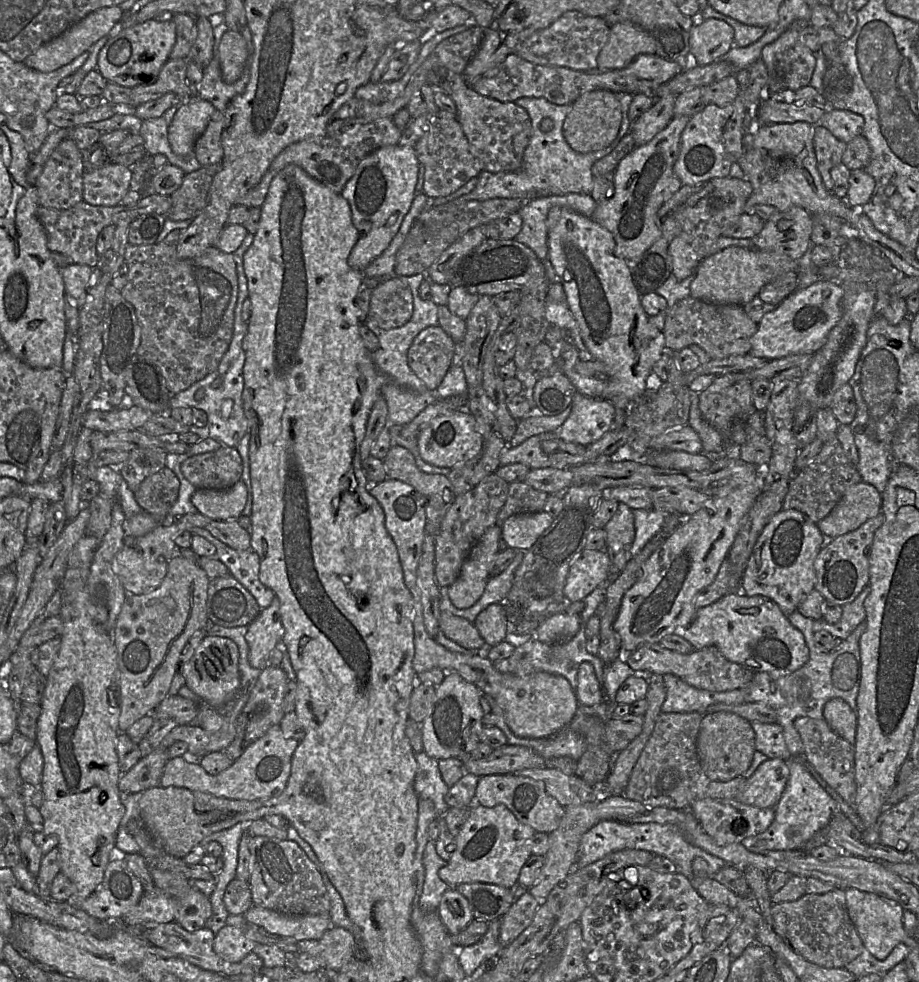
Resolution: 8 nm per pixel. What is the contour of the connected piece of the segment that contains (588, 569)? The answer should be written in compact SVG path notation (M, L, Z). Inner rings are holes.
M582 550L569 568L564 595L566 602L584 600L609 577L610 559L605 550Z

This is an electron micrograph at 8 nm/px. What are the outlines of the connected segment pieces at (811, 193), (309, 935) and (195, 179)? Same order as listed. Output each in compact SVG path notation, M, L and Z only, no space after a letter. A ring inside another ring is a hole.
M807 122L759 125L753 135L744 134L744 152L737 162L745 174L743 180L748 180L753 187L745 203L745 213L754 214L758 205L774 206L779 211L799 206L811 215L827 213L840 218L847 226L852 224L859 210L827 190L817 169L813 145L815 126Z
M252 906L244 918L263 928L268 934L291 937L296 940L317 940L332 926L331 915L286 915L273 910Z
M222 163L202 166L185 174L180 187L170 195L172 206L166 215L173 221L194 219L205 208L214 176L221 170Z

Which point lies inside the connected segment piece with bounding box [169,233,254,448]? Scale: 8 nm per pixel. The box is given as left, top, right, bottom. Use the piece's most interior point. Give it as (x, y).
(219, 394)

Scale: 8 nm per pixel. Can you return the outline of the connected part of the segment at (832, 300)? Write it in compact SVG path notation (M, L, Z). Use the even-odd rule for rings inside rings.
M819 280L805 289L786 297L775 310L766 313L751 338L750 354L766 360L791 355L816 353L827 341L831 329L842 317L844 285L830 280Z

